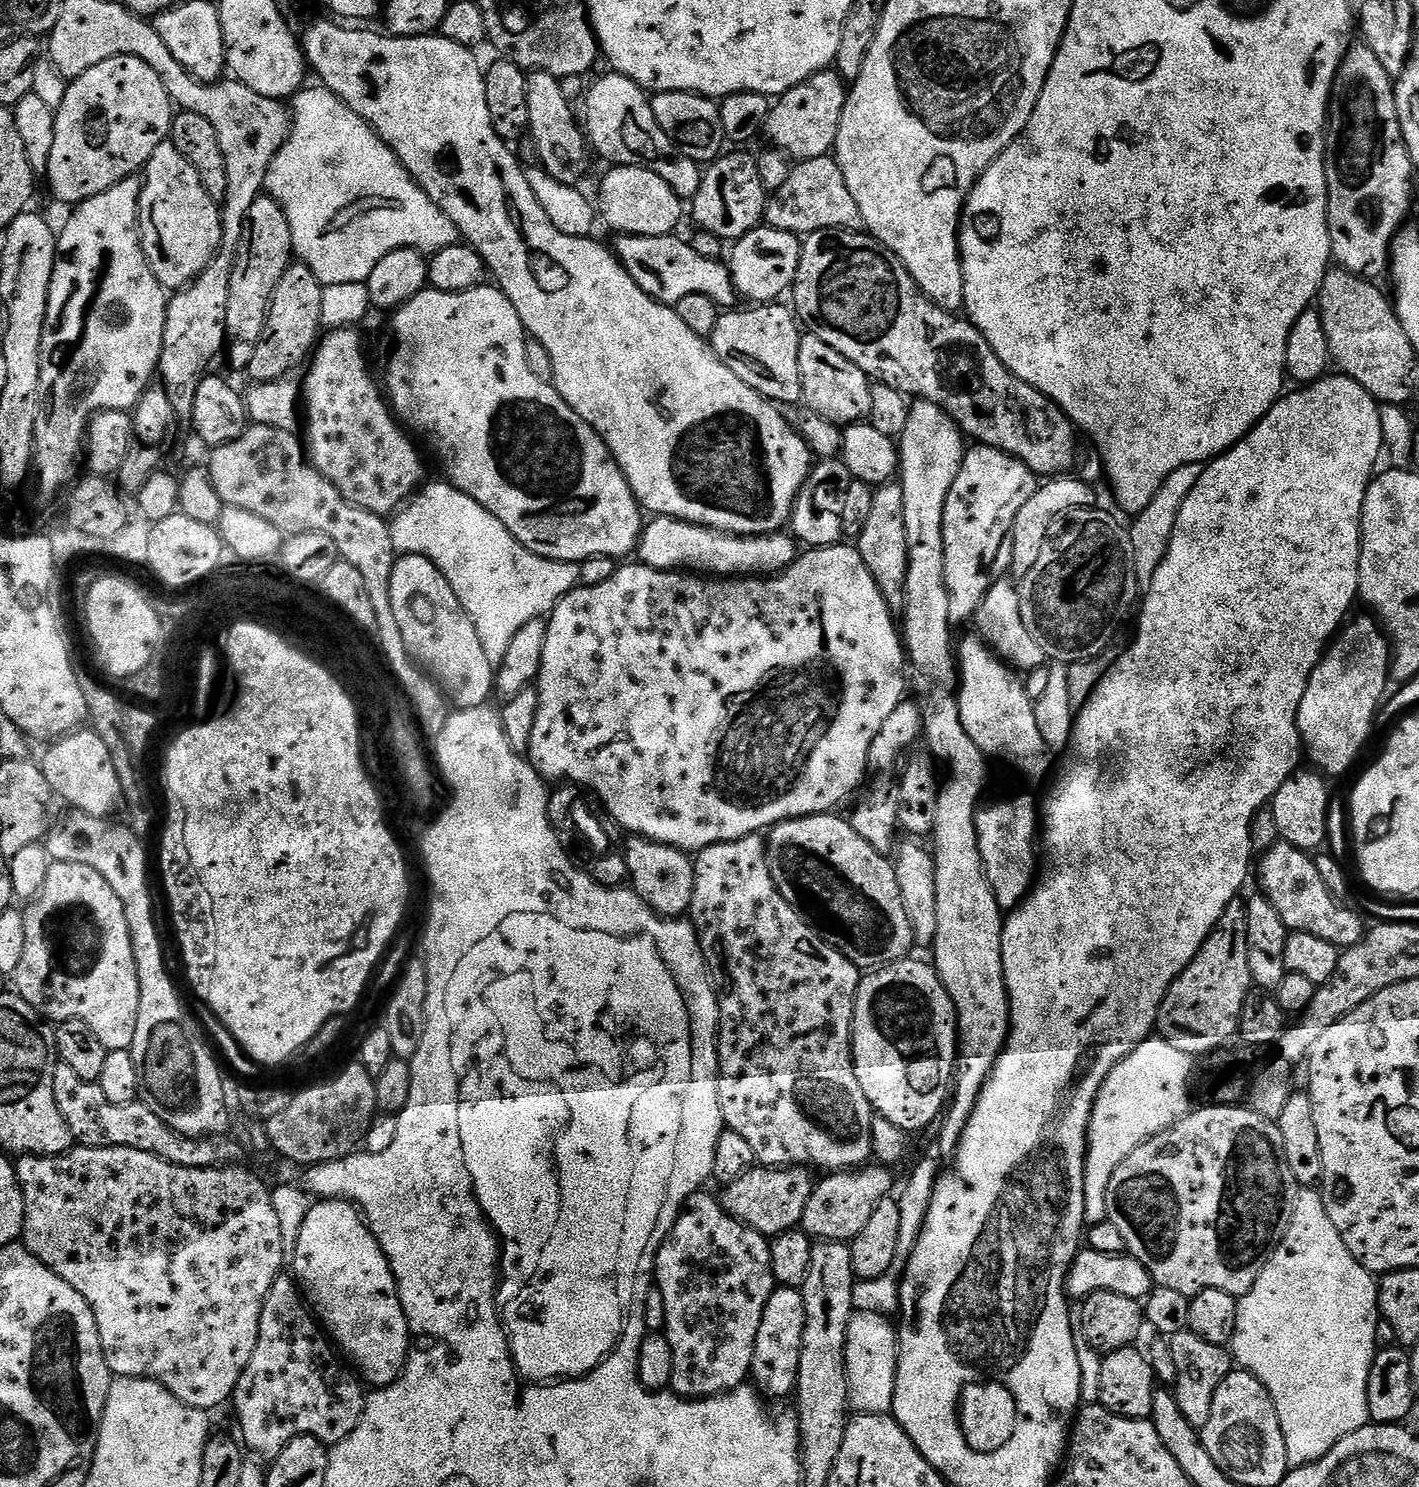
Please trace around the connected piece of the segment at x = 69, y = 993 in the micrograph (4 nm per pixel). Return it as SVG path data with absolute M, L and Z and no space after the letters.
M53 862L42 890L23 909L23 914L22 962L14 977L18 995L37 1008L41 1017L49 1022L86 1022L109 1052L131 1049L134 1026L138 1026L138 970L134 962L130 926L126 924L126 910L122 910L122 902L118 894L114 894L110 882L106 882L106 878L102 878L102 874L89 864Z

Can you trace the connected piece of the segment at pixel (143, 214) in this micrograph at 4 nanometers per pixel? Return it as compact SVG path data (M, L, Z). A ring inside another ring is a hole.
M171 139L164 140L162 146L154 150L150 162L142 169L142 179L144 188L140 191L140 245L154 278L158 278L162 287L166 290L185 288L198 278L198 274L202 274L202 270L206 270L206 266L210 266L210 262L220 251L221 205L214 198L210 198L206 186L202 186L202 178L198 178L198 170L194 170L194 166L186 162L182 150L178 150L178 146L174 146Z

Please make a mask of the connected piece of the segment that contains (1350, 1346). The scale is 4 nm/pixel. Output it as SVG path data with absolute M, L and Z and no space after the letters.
M1304 1190L1300 1193L1298 1203L1294 1206L1294 1218L1290 1218L1290 1230L1286 1230L1286 1238L1274 1250L1274 1254L1266 1262L1262 1274L1258 1274L1258 1282L1250 1286L1246 1295L1238 1300L1238 1326L1230 1345L1230 1351L1235 1363L1245 1372L1251 1372L1264 1383L1266 1390L1272 1395L1274 1406L1278 1410L1278 1418L1282 1426L1282 1434L1286 1438L1286 1454L1288 1463L1292 1468L1301 1468L1307 1464L1313 1464L1333 1448L1346 1434L1354 1430L1364 1428L1368 1423L1368 1383L1370 1382L1370 1366L1377 1354L1378 1345L1376 1342L1376 1325L1380 1323L1380 1304L1376 1301L1378 1291L1378 1280L1367 1268L1363 1268L1346 1250L1346 1242L1342 1242L1342 1234L1334 1227L1334 1222L1330 1222L1330 1214L1326 1214L1323 1195L1316 1190Z

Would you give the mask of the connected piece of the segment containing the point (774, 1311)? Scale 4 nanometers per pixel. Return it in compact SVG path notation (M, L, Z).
M777 1287L766 1302L762 1326L758 1326L758 1342L754 1346L751 1379L765 1397L791 1397L796 1390L796 1375L802 1362L802 1334L806 1330L806 1302L799 1288Z

